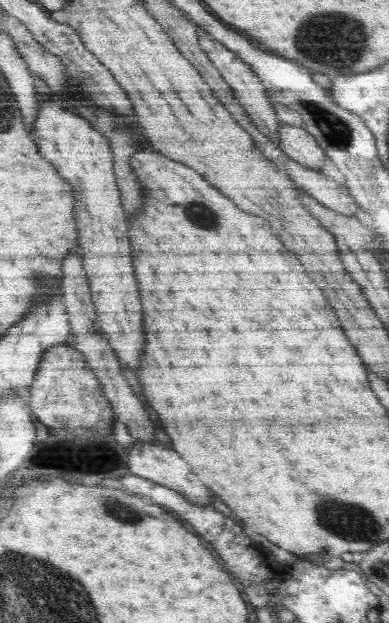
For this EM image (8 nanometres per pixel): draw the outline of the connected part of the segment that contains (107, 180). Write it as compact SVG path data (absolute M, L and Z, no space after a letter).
M41 97L41 109L34 143L45 160L49 160L63 179L73 185L75 223L79 229L79 245L87 279L91 283L91 297L97 309L96 317L106 333L108 344L117 351L129 367L137 367L137 353L143 345L141 333L141 303L133 277L129 235L120 193L112 147L107 136L95 129L81 115Z

